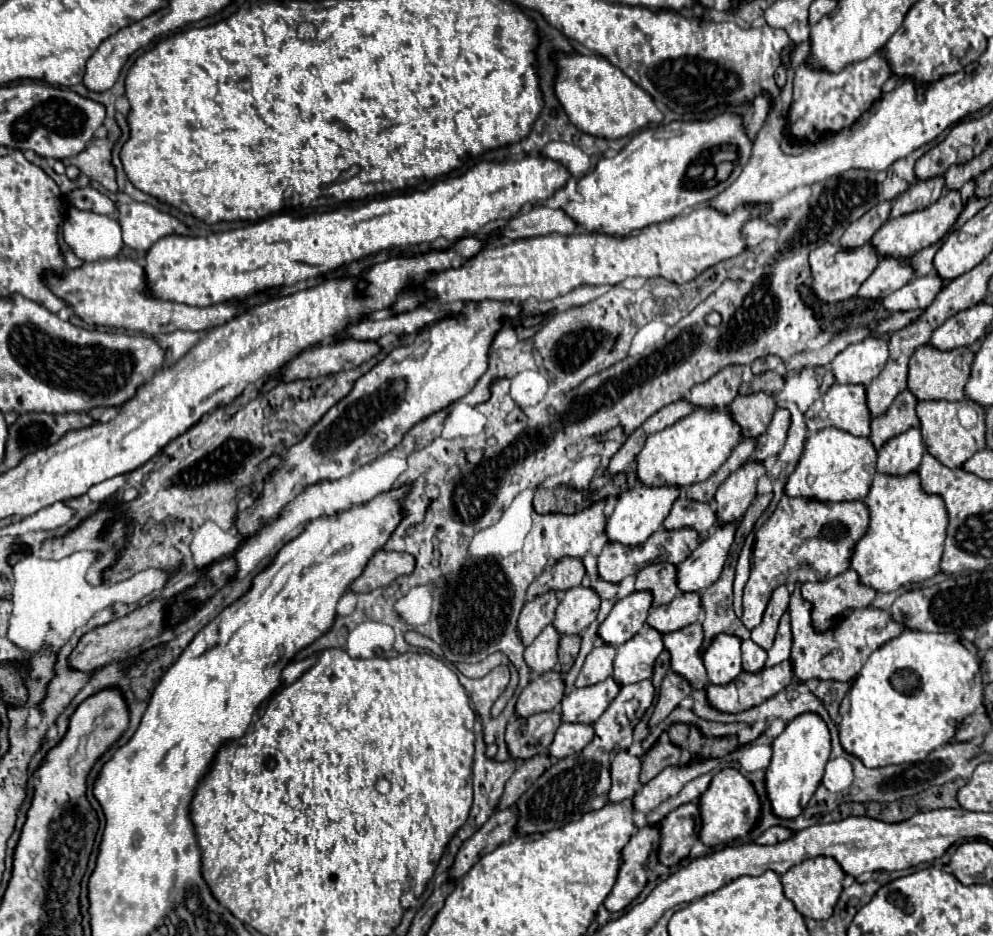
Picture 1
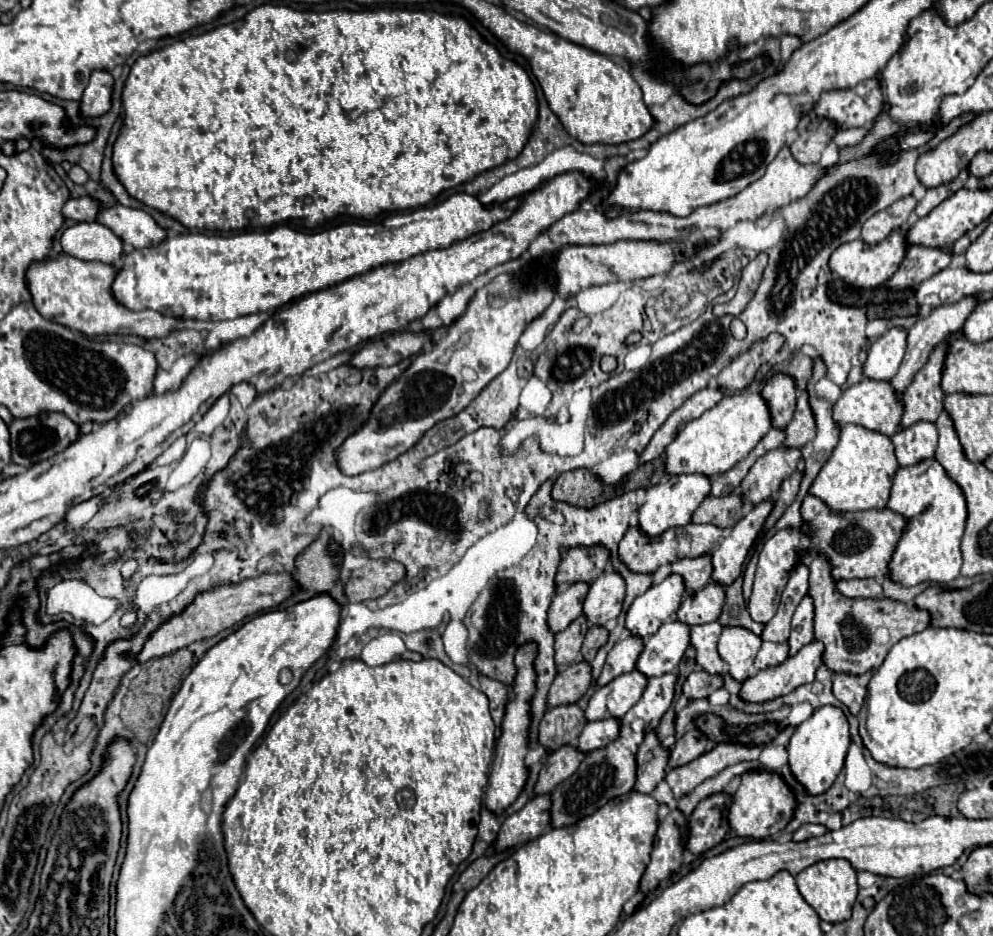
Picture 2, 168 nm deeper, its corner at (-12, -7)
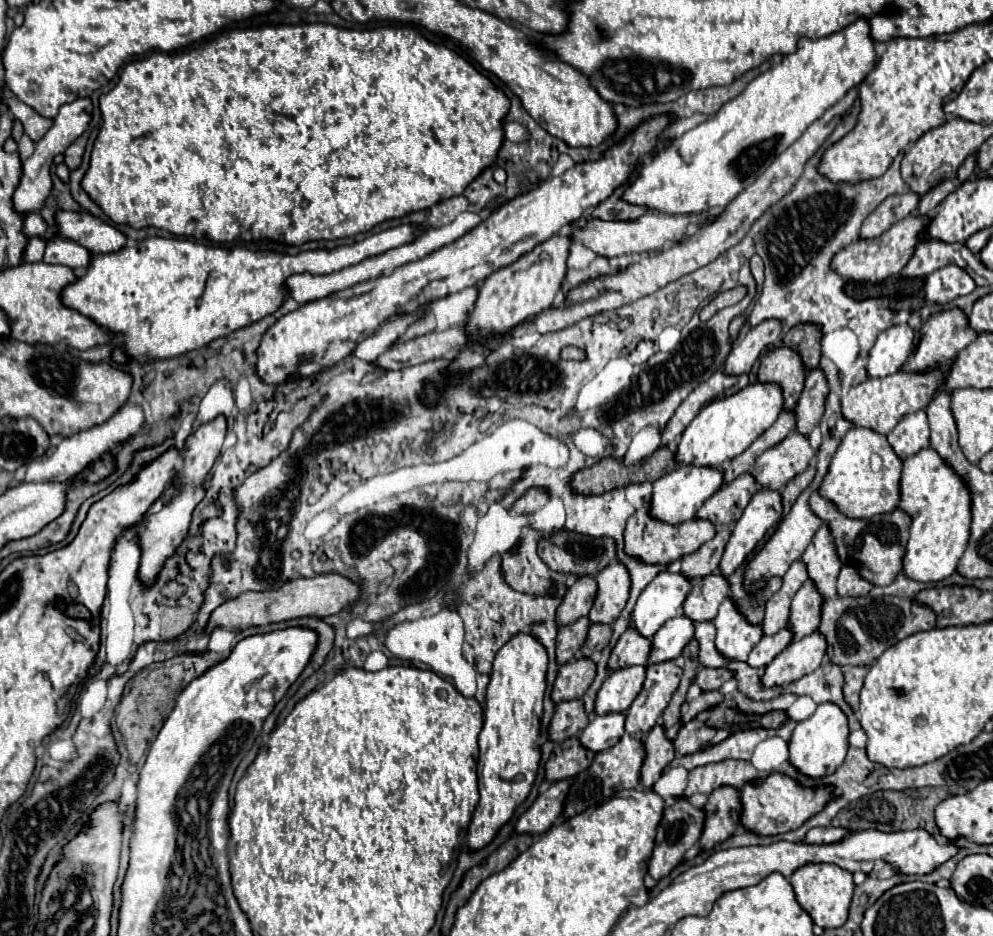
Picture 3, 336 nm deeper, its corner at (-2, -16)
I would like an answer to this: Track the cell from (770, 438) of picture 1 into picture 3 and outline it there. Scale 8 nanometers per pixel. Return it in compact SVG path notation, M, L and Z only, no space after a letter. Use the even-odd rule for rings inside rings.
M814 368L808 372L806 386L802 398L796 404L796 430L800 434L810 434L814 426L818 426L820 418L824 416L824 404L828 396L828 380L822 368Z

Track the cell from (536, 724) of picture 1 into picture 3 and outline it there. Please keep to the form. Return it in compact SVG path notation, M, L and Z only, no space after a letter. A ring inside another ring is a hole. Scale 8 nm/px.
M582 700L560 702L550 722L550 740L562 742L566 738L578 736L586 726L588 726L588 714L584 710Z

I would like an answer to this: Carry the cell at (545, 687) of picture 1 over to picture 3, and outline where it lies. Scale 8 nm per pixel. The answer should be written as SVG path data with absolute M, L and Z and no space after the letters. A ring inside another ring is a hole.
M578 658L562 664L552 688L552 700L562 702L582 698L588 686L594 682L594 676L596 664L590 658Z

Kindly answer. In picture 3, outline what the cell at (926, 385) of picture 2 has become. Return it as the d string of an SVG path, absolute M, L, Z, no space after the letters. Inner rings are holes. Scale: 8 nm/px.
M950 308L950 310L942 310L938 314L932 314L920 328L920 342L916 346L916 352L910 354L910 358L906 360L904 368L910 372L920 372L920 370L928 370L928 368L942 368L948 370L948 364L952 360L956 360L958 352L962 348L966 348L970 342L976 340L976 332L970 328L968 324L968 316L964 314L964 310L960 308Z

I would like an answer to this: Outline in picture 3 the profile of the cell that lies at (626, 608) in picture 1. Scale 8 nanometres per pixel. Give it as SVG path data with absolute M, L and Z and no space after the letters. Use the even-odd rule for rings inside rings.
M662 570L640 594L634 612L632 612L632 624L642 636L654 636L660 626L682 614L682 604L692 588L690 578L686 578L682 572L668 572Z

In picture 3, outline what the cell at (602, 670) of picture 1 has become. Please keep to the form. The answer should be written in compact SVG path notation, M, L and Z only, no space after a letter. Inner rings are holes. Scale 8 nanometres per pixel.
M628 626L628 630L620 636L618 644L612 650L608 666L612 670L634 666L634 664L646 664L650 656L652 640L642 636L634 626Z

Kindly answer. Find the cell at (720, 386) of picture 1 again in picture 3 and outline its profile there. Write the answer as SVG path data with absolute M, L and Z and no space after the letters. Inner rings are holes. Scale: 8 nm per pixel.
M764 320L764 322L760 322L758 326L750 326L750 328L742 334L742 338L738 338L738 340L734 342L732 352L730 352L728 360L726 360L724 372L728 372L728 374L748 374L750 368L754 366L754 362L758 360L760 352L762 352L768 344L774 344L780 336L782 336L782 322L780 322L780 320Z

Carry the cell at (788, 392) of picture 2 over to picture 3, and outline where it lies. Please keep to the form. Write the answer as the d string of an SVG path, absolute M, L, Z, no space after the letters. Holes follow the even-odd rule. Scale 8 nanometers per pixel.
M780 346L762 356L758 368L760 382L778 382L784 390L784 408L792 410L800 398L806 380L806 368L800 354L792 348Z

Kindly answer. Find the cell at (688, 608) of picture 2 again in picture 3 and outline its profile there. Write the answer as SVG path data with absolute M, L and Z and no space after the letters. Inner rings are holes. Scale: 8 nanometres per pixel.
M708 574L700 580L694 580L692 590L684 602L684 616L694 622L714 620L718 606L730 594L730 584L722 574Z

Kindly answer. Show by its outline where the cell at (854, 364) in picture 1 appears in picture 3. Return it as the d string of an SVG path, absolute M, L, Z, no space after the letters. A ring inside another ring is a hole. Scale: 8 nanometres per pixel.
M896 324L884 330L868 356L868 374L872 378L898 372L914 348L914 330L910 324Z

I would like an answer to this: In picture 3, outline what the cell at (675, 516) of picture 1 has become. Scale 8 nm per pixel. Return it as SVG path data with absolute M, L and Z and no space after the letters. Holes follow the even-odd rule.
M746 472L736 480L728 482L726 486L722 486L712 498L708 498L696 516L706 518L716 526L720 524L728 526L742 516L744 508L748 506L750 498L756 494L758 488L760 486L754 480L754 476Z

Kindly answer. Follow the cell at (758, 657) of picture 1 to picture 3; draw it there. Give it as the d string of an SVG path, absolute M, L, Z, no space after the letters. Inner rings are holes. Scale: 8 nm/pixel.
M790 626L782 628L780 632L772 634L772 636L762 636L762 640L752 648L752 652L748 656L748 664L752 664L754 668L770 664L790 642L792 642Z

